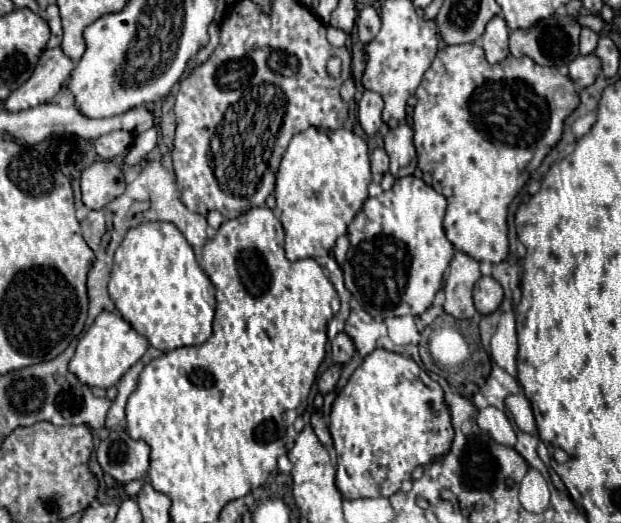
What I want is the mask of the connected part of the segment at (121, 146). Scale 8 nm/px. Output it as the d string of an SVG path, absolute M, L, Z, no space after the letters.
M112 131L112 133L106 133L106 135L100 135L96 141L94 141L94 147L98 151L98 155L106 161L118 157L120 153L124 153L132 143L132 133L128 131Z

